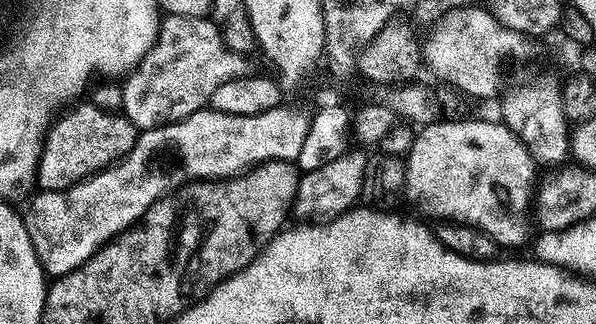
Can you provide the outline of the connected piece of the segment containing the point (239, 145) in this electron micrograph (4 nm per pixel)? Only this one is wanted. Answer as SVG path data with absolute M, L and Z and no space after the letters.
M287 105L276 107L275 109L267 109L267 113L255 113L251 117L235 117L229 113L219 113L212 109L202 109L191 113L187 117L183 117L177 123L164 123L161 127L151 127L142 130L138 134L135 145L124 157L117 160L111 167L105 168L104 171L98 171L96 175L92 175L89 179L84 179L81 183L76 183L74 187L69 187L65 191L42 191L36 192L37 196L29 203L29 212L24 212L23 218L27 225L27 233L31 233L31 245L35 245L35 253L41 262L41 268L45 271L46 276L56 277L66 275L74 271L79 265L85 262L94 255L104 243L110 243L112 239L116 239L122 231L128 231L138 221L145 218L147 209L151 209L151 205L157 202L163 195L170 195L178 187L184 187L187 183L199 183L202 181L220 181L222 179L234 179L236 175L243 175L254 167L260 167L261 164L269 161L287 161L294 162L302 152L303 143L311 136L311 123L308 118L301 116L297 111L291 111Z

